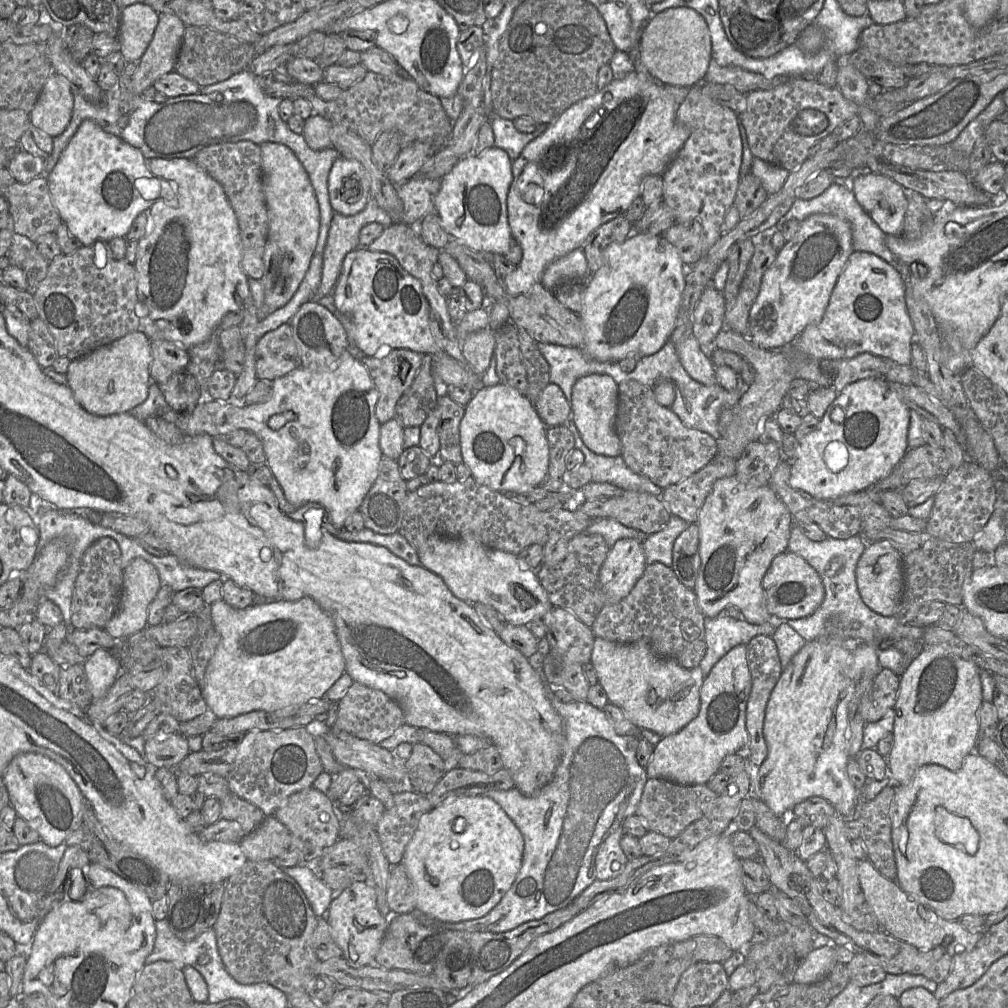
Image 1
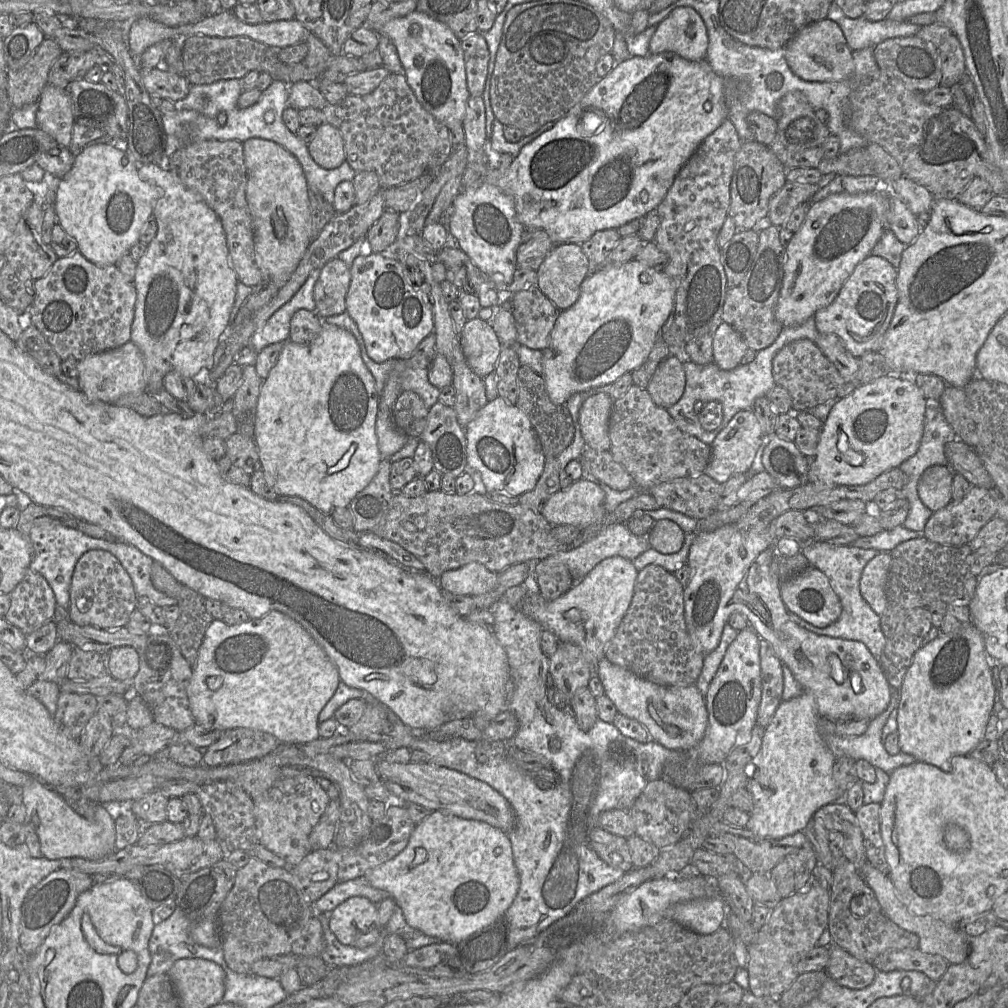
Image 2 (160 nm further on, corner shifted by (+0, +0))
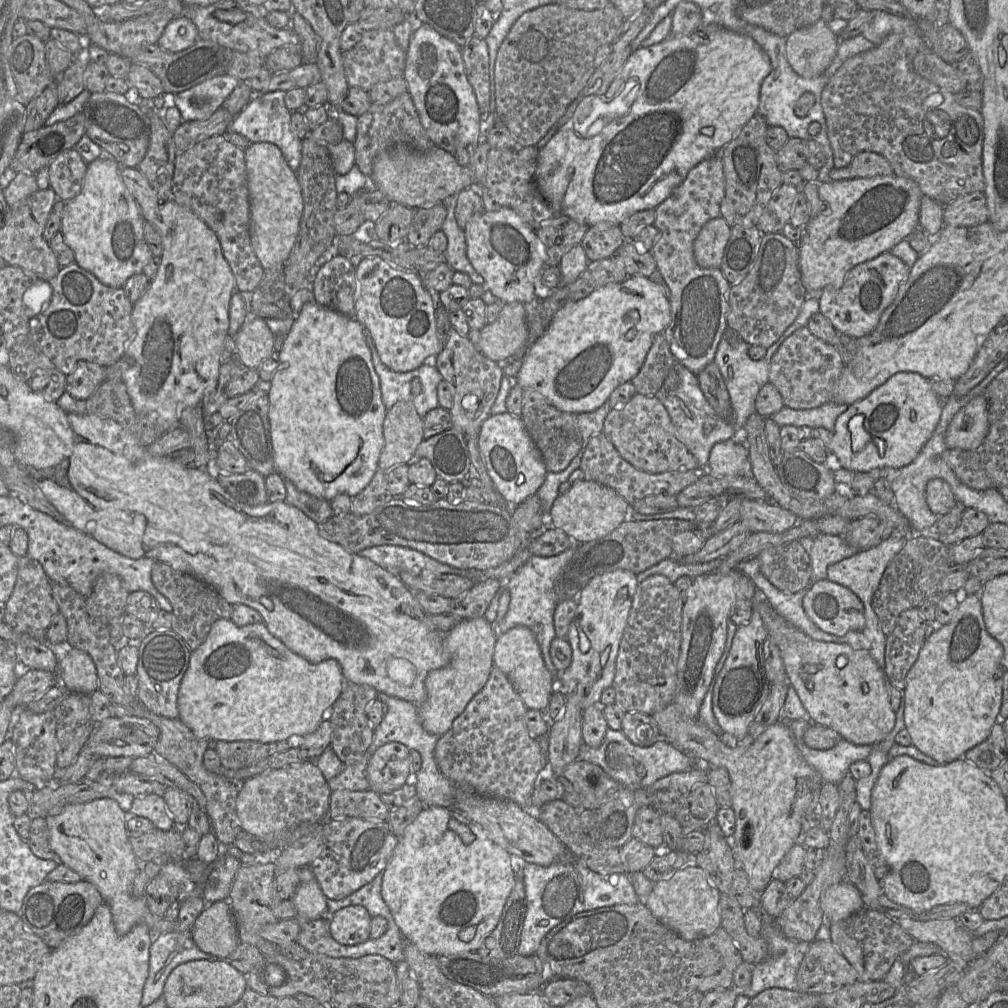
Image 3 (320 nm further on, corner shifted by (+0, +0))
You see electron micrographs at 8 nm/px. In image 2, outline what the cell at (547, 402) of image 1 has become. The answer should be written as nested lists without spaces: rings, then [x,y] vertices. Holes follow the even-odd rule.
[[[633,259],[619,266],[607,269],[592,269],[587,278],[580,287],[580,294],[577,301],[569,308],[562,310],[556,320],[554,328],[550,334],[550,343],[543,351],[543,372],[542,376],[545,381],[546,389],[550,400],[554,404],[565,404],[568,398],[577,392],[586,391],[600,386],[612,384],[617,381],[623,374],[632,373],[640,367],[646,360],[652,350],[656,340],[661,336],[662,325],[673,313],[675,304],[675,283],[662,270],[648,267],[637,260]]]

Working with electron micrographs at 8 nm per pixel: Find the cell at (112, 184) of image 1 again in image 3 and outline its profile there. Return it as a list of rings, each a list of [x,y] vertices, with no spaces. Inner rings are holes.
[[[102,150],[99,158],[87,164],[80,193],[65,202],[63,207],[60,232],[65,244],[74,253],[75,263],[93,274],[102,284],[111,288],[122,287],[129,277],[142,273],[152,257],[144,241],[143,224],[140,209],[121,179],[118,162]]]

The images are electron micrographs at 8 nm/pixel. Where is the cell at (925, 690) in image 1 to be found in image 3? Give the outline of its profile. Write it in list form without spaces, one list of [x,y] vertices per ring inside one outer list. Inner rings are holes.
[[[963,590],[956,591],[955,595],[957,596],[959,603],[955,615],[947,624],[934,631],[932,635],[925,640],[917,660],[906,675],[905,687],[903,689],[905,728],[911,736],[912,745],[914,745],[925,755],[936,760],[940,765],[948,764],[959,759],[959,757],[964,755],[969,749],[980,744],[989,736],[993,725],[998,721],[998,714],[1002,704],[1003,673],[1004,670],[1006,670],[1002,664],[1004,656],[1003,645],[993,638],[985,627],[981,600],[975,594],[964,594]]]

